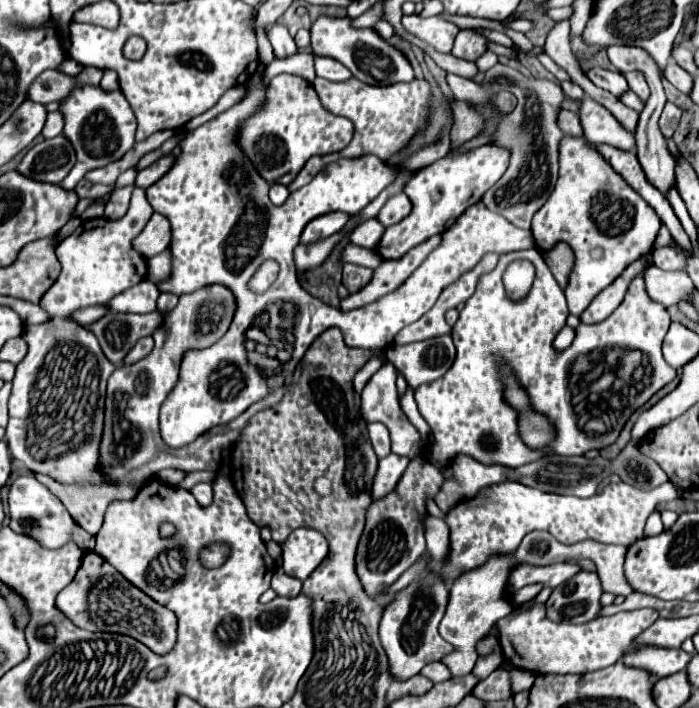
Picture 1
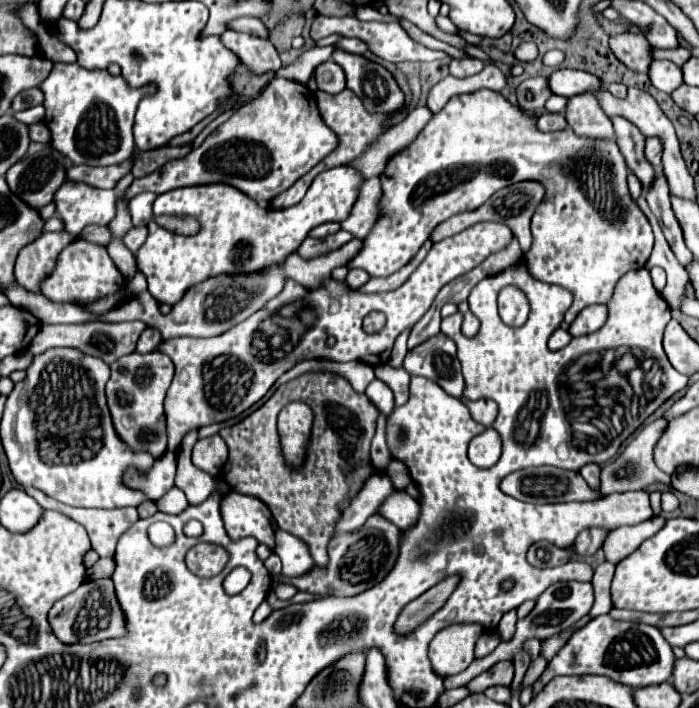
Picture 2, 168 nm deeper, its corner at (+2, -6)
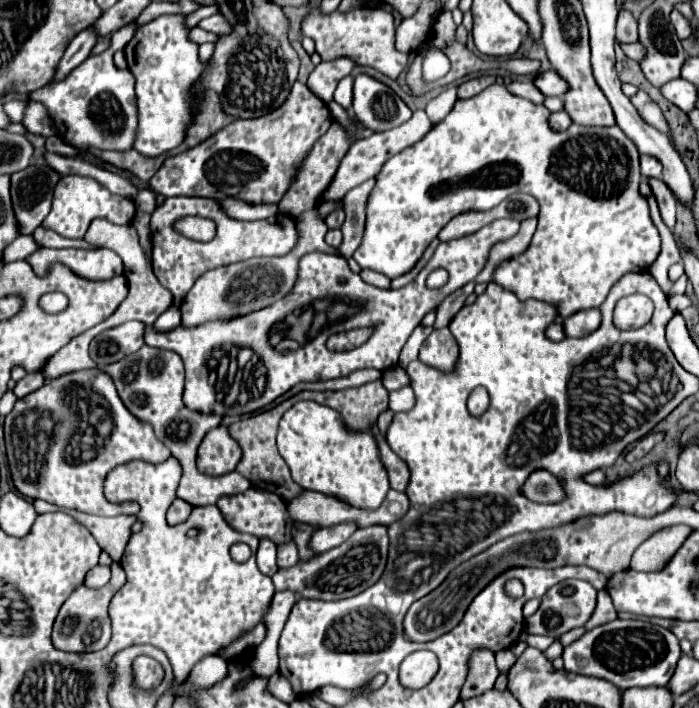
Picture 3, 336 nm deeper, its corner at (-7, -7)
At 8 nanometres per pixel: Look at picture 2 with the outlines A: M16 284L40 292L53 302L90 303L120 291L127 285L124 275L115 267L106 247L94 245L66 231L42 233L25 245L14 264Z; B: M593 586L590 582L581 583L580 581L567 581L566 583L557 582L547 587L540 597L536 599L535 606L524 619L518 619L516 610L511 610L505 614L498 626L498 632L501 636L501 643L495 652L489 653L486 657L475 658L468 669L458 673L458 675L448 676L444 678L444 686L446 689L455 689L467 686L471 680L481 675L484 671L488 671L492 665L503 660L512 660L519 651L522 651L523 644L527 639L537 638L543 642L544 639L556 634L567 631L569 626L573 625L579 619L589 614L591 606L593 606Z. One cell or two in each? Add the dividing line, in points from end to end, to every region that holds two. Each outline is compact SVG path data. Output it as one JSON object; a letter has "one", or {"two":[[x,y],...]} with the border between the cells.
{"A":{"two":[[76,239],[70,242],[56,256],[52,271],[38,284],[40,291]]},"B":{"two":[[518,619],[515,623],[514,634],[507,641],[501,640]]}}

